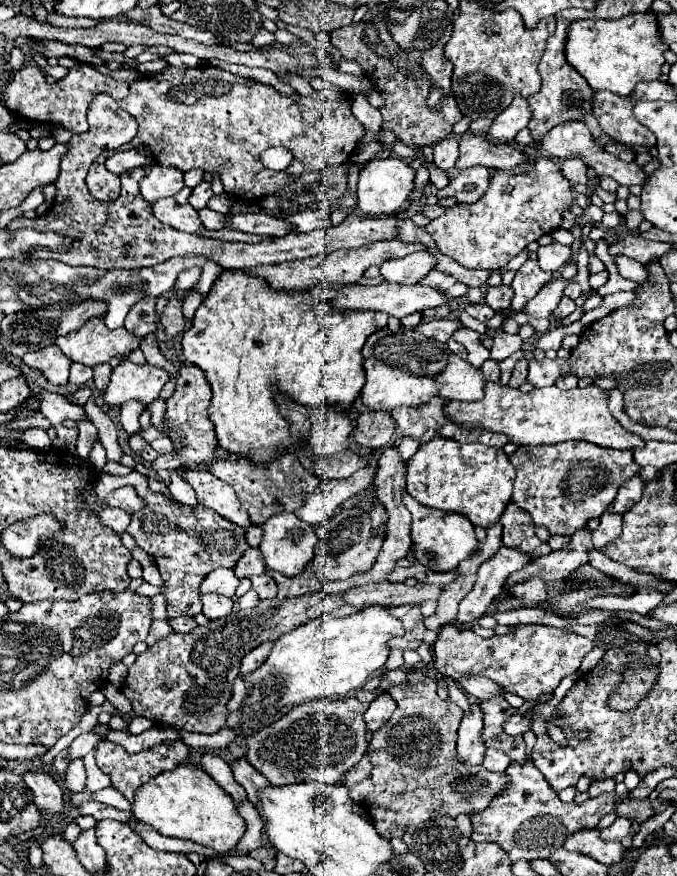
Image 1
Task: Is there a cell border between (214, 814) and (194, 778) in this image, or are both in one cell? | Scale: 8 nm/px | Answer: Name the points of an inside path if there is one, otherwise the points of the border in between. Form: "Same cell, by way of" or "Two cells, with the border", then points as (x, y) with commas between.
Same cell, by way of (213, 795)

